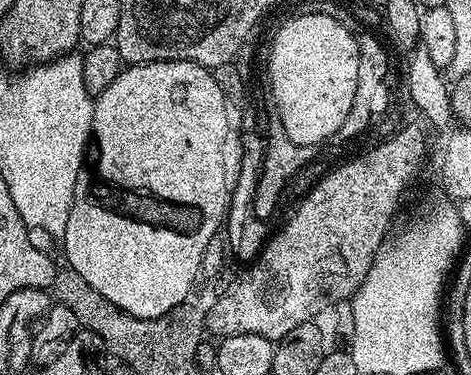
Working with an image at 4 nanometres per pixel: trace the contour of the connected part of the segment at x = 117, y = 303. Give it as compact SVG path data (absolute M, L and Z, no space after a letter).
M158 60L152 64L132 64L123 71L100 96L94 97L95 113L91 123L93 137L93 155L89 163L79 171L77 186L73 194L73 202L69 210L69 218L62 221L63 252L67 255L67 264L80 276L82 283L88 288L97 290L105 298L109 298L111 308L120 308L137 318L157 318L165 316L178 308L188 299L195 279L200 279L202 254L209 240L221 232L229 207L229 176L227 180L227 119L226 106L229 99L222 92L212 76L212 69L203 68L200 64L184 60Z

